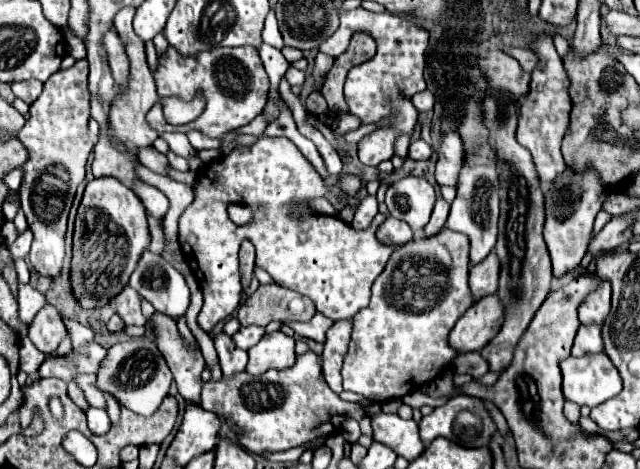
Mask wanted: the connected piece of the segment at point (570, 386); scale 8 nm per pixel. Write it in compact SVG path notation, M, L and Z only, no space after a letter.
M588 354L584 358L566 358L562 368L562 392L566 400L594 408L622 390L622 378L606 354Z

